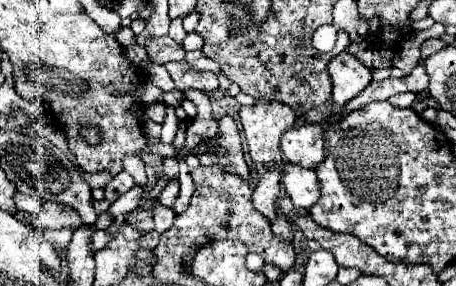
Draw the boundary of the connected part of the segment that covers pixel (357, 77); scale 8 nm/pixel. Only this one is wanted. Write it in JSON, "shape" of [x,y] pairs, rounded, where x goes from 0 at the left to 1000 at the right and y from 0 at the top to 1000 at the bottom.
{"shape":[[[759,182],[728,203],[728,217],[719,224],[719,252],[728,266],[732,315],[728,315],[728,413],[715,434],[741,441],[750,420],[750,378],[816,287],[816,252]]]}

